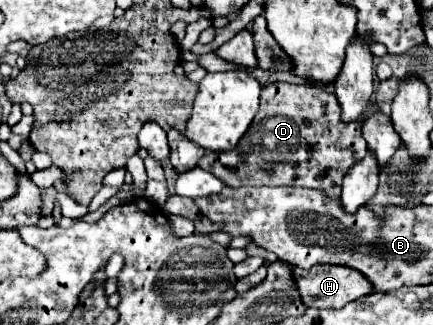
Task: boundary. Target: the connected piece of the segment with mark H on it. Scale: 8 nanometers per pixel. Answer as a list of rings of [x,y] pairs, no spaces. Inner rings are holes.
[[[290,265],[290,271],[294,275],[296,289],[298,289],[298,293],[300,293],[300,297],[302,297],[306,307],[342,309],[350,301],[372,293],[372,283],[362,273],[358,273],[352,267],[344,267],[344,265],[314,265],[310,269],[302,269],[302,267],[296,267],[296,265]]]

